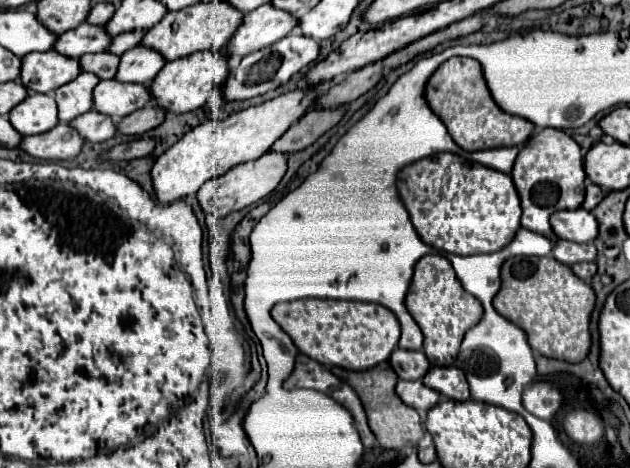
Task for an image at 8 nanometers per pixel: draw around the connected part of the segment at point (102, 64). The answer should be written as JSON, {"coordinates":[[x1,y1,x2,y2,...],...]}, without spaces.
{"coordinates":[[85,54,79,58,81,68,85,72,93,72,97,74,101,80,107,78,115,78,115,70,119,68,119,56,117,54]]}

